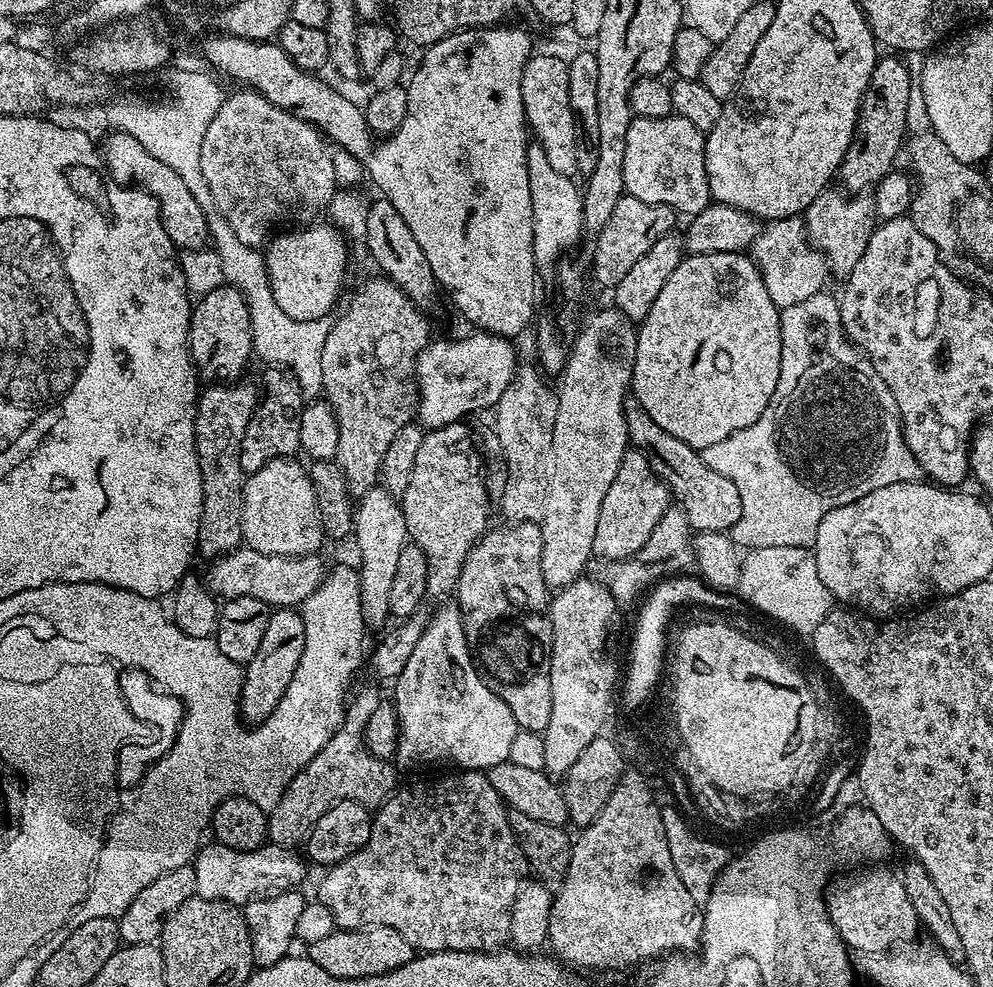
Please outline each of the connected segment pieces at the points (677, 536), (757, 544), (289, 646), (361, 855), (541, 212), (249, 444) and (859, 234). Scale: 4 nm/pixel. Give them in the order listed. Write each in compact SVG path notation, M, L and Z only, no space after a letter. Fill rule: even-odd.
M669 506L662 514L662 518L658 518L658 526L654 526L646 546L642 546L638 554L625 560L597 559L590 568L591 579L604 585L605 590L616 600L617 605L632 604L637 599L636 604L660 581L687 573L697 563L693 539L694 530L686 514L679 506Z
M822 290L806 302L794 302L794 306L786 306L780 309L780 329L782 330L782 366L778 374L778 386L766 406L766 410L754 422L732 434L724 440L715 440L710 446L702 450L702 455L706 466L710 470L718 470L718 474L726 474L734 486L738 486L738 494L742 494L742 518L730 530L732 539L741 549L765 548L766 546L794 546L795 548L808 548L815 545L816 535L818 534L818 522L830 510L838 506L846 506L850 502L858 502L858 498L866 498L870 490L882 490L882 486L894 486L898 482L919 481L922 473L914 454L904 441L904 430L900 422L900 411L894 402L894 394L890 394L890 386L882 382L878 370L868 361L867 356L851 343L844 335L842 318L840 317L840 301L834 295L831 296L828 290Z
M296 608L269 611L266 635L258 650L254 650L254 658L243 665L244 681L240 691L239 715L249 725L262 723L278 706L278 702L282 702L282 694L286 694L286 686L290 686L290 678L294 678L298 662L302 662L302 650L306 650L306 622L303 615Z
M456 770L453 776L440 776L437 780L416 780L413 784L397 787L396 791L375 809L370 838L366 838L366 846L362 846L350 858L331 865L328 872L320 880L319 903L324 904L336 919L337 929L351 930L361 926L386 926L398 930L406 942L417 953L426 952L491 952L499 949L500 944L509 939L511 930L511 907L514 905L518 888L526 879L526 865L520 844L512 829L509 809L503 798L490 786L487 775L480 770Z
M529 143L526 150L526 175L530 178L530 206L532 207L532 225L534 226L534 258L536 259L537 269L555 269L560 264L562 257L576 243L580 236L585 235L584 230L584 198L581 185L571 176L558 174L554 166L550 166L550 161L546 159L546 154L542 151L542 146L538 143Z
M268 366L264 372L264 392L259 393L256 409L252 411L250 426L242 434L240 465L245 474L262 470L275 460L295 457L300 448L300 415L304 412L306 397L292 372L279 366Z
M826 190L822 194L818 194L818 198L814 198L814 202L810 202L810 206L802 214L802 219L806 225L809 244L817 248L824 259L827 260L831 275L847 278L850 270L854 270L854 266L858 263L858 258L862 258L862 253L866 251L866 242L870 242L872 229L876 227L878 221L876 211L872 205L871 195L845 194L840 190L832 191Z

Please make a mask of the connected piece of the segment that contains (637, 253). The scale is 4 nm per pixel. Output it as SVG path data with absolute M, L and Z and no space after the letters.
M627 194L621 196L618 206L610 214L606 226L595 233L596 249L592 252L592 264L590 260L590 276L597 280L602 287L615 290L622 277L634 267L634 262L658 242L665 234L677 227L677 213L670 206L658 206L650 202L642 202L638 198Z

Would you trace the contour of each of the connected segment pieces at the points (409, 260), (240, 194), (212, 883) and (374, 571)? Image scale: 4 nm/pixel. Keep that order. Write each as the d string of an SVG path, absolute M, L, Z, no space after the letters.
M376 198L371 201L366 215L366 246L370 260L381 268L377 269L387 279L395 282L419 308L431 309L431 304L436 300L438 285L430 270L430 262L426 262L426 254L422 254L422 246L418 246L414 234L410 234L410 226L406 226L402 214L398 214L398 210L394 210L388 200Z
M251 90L236 91L240 92L229 91L227 95L225 95L222 106L218 106L218 114L214 114L213 120L210 121L210 126L206 126L206 138L202 138L202 178L206 178L206 186L210 188L212 208L215 212L222 214L222 218L226 218L226 222L230 222L230 230L234 230L234 234L238 234L238 239L241 240L243 244L254 249L259 249L261 245L265 243L266 237L269 235L268 227L270 227L271 224L284 224L280 226L311 225L313 221L319 217L316 215L318 215L319 212L323 213L325 209L327 209L338 187L334 174L334 166L331 162L312 164L311 134L313 135L313 133L306 130L306 125L303 120L298 119L293 112L287 112L278 106L274 106L265 96L261 95L260 92Z
M215 842L205 843L194 857L192 869L196 879L196 895L207 900L221 900L243 906L250 900L272 896L276 892L296 890L304 880L306 860L299 851L280 844L264 843L258 850L243 852Z
M383 486L371 488L358 502L358 507L354 512L354 541L356 548L360 551L360 601L362 602L362 618L369 629L380 628L387 620L390 620L390 585L394 579L394 573L398 566L398 557L402 555L404 545L408 540L406 530L406 518L400 508L397 497L389 494Z

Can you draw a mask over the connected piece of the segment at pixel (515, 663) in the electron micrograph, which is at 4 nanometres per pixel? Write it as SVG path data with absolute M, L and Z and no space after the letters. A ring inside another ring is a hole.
M530 520L521 524L508 522L503 526L505 528L489 527L470 550L470 554L466 554L466 562L454 589L454 603L462 614L468 646L502 702L510 706L510 714L514 714L517 729L542 734L546 730L546 722L550 722L552 645L552 627L547 613L550 589L542 578L542 530L539 523Z

